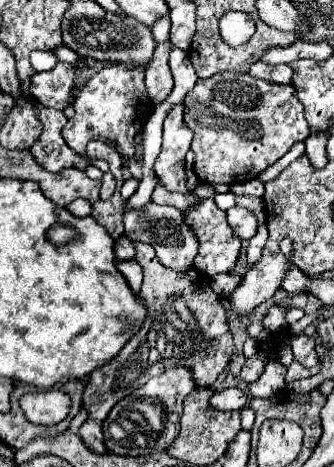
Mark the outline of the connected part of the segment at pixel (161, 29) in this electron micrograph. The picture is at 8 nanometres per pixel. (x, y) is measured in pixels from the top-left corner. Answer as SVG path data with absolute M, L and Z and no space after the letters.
M169 17L159 19L159 21L157 21L157 27L151 29L151 31L153 31L153 39L155 39L157 43L169 43L169 27L171 27Z

